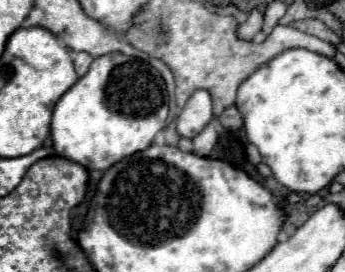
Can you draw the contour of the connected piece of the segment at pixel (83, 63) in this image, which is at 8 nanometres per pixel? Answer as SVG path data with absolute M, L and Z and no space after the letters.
M85 52L75 54L73 64L75 64L75 72L77 72L77 76L85 76L85 72L87 72L89 66L91 66L91 62L93 62L93 58L91 58L89 54L85 54Z

